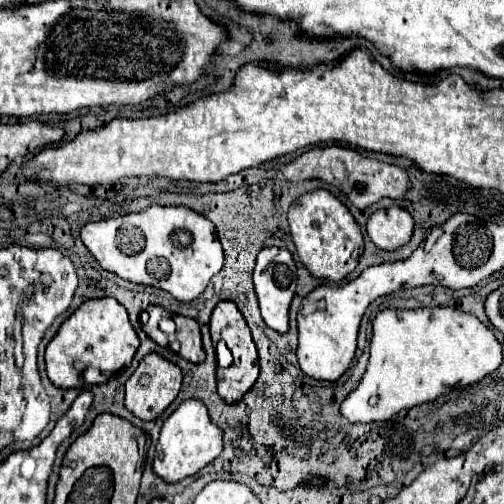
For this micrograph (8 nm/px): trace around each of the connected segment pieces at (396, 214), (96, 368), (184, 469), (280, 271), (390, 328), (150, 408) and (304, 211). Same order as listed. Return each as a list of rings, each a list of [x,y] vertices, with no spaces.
[[[401,207],[375,211],[367,221],[369,239],[385,251],[395,251],[409,243],[413,233],[413,217]]]
[[[111,297],[85,301],[57,331],[45,351],[47,375],[59,389],[107,383],[119,369],[127,367],[139,349],[139,337],[129,323],[125,307]]]
[[[199,399],[183,401],[163,423],[157,457],[153,461],[153,471],[167,483],[181,481],[195,475],[199,469],[209,465],[223,451],[223,431],[211,421],[207,407]]]
[[[279,247],[263,249],[257,255],[257,263],[255,263],[255,271],[253,271],[253,283],[255,283],[255,293],[259,299],[259,309],[261,309],[263,321],[271,329],[285,333],[289,327],[289,305],[291,305],[291,299],[295,295],[295,285],[297,285],[295,261],[293,261],[291,253],[287,249],[279,249]]]
[[[453,307],[433,309],[385,309],[373,321],[371,355],[365,375],[357,389],[353,389],[341,403],[341,415],[349,423],[379,423],[389,421],[403,409],[435,401],[451,387],[469,387],[491,375],[501,365],[501,345],[493,331],[477,317]]]
[[[149,353],[139,363],[139,367],[129,377],[129,381],[125,383],[125,407],[135,417],[145,419],[145,421],[153,421],[173,403],[173,399],[177,397],[177,393],[181,389],[181,381],[183,381],[183,373],[175,363],[167,361],[159,353]]]
[[[317,189],[299,197],[289,209],[289,229],[303,265],[313,277],[341,281],[357,267],[357,255],[363,249],[363,235],[349,209],[329,191]]]

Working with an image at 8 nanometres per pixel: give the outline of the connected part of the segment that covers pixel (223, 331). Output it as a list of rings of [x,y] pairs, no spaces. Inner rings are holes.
[[[221,301],[217,303],[217,307],[211,313],[211,337],[213,339],[223,339],[229,347],[229,351],[233,353],[233,363],[227,369],[217,367],[217,389],[219,395],[227,401],[227,403],[235,403],[239,401],[257,381],[259,377],[259,359],[257,359],[257,349],[255,343],[251,339],[251,331],[241,315],[241,311],[237,309],[235,303],[231,301]]]

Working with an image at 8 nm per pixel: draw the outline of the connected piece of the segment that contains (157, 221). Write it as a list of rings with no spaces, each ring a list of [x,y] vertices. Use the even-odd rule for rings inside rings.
[[[151,205],[145,211],[87,223],[81,241],[99,265],[119,277],[169,291],[177,301],[197,299],[225,263],[215,225],[187,207]]]

